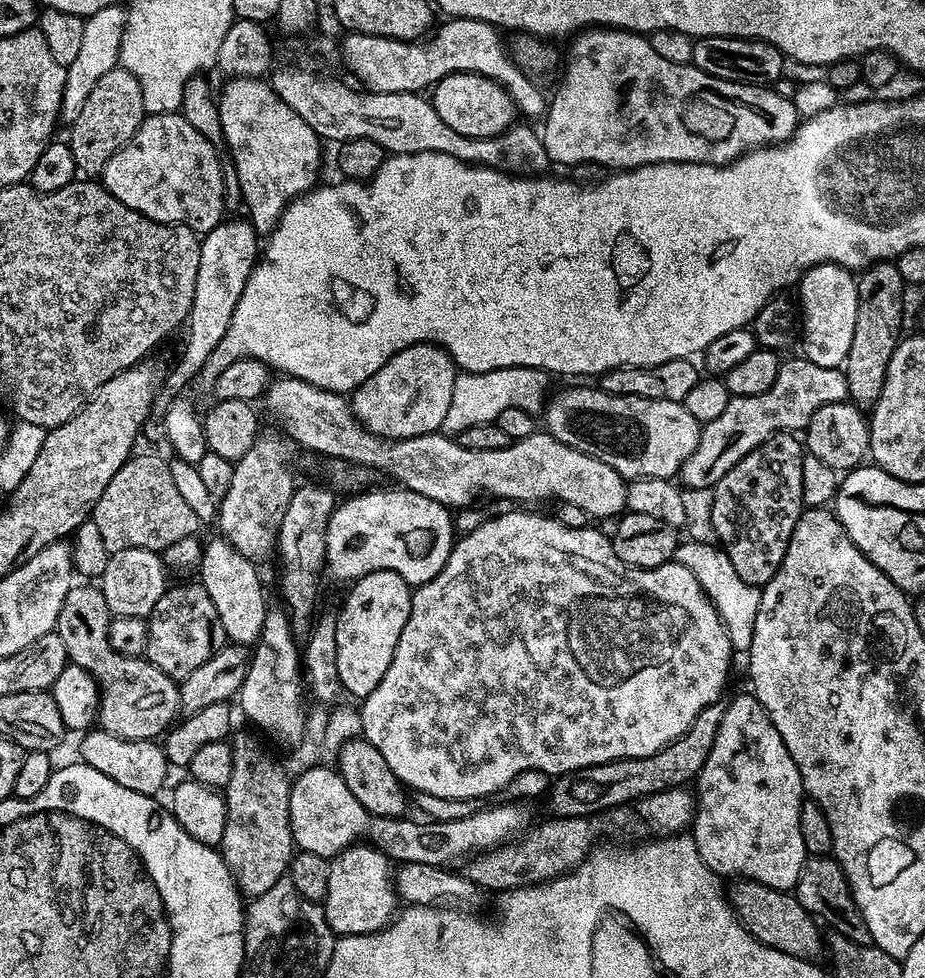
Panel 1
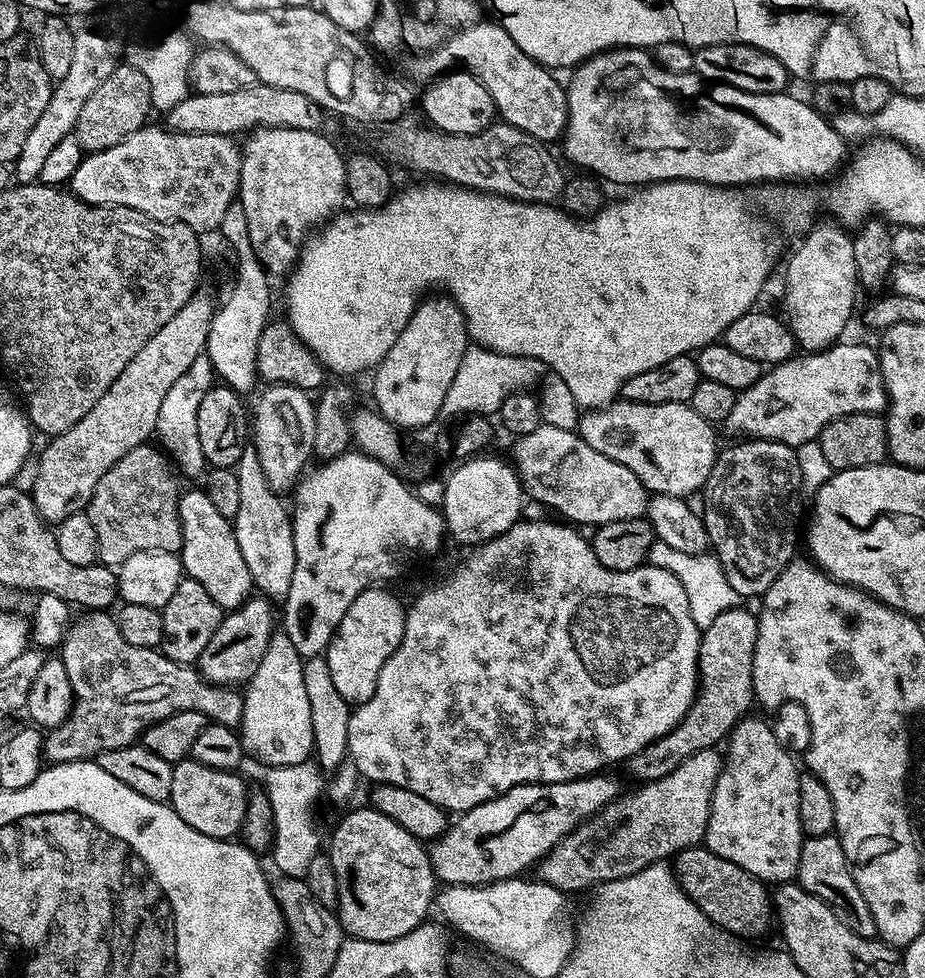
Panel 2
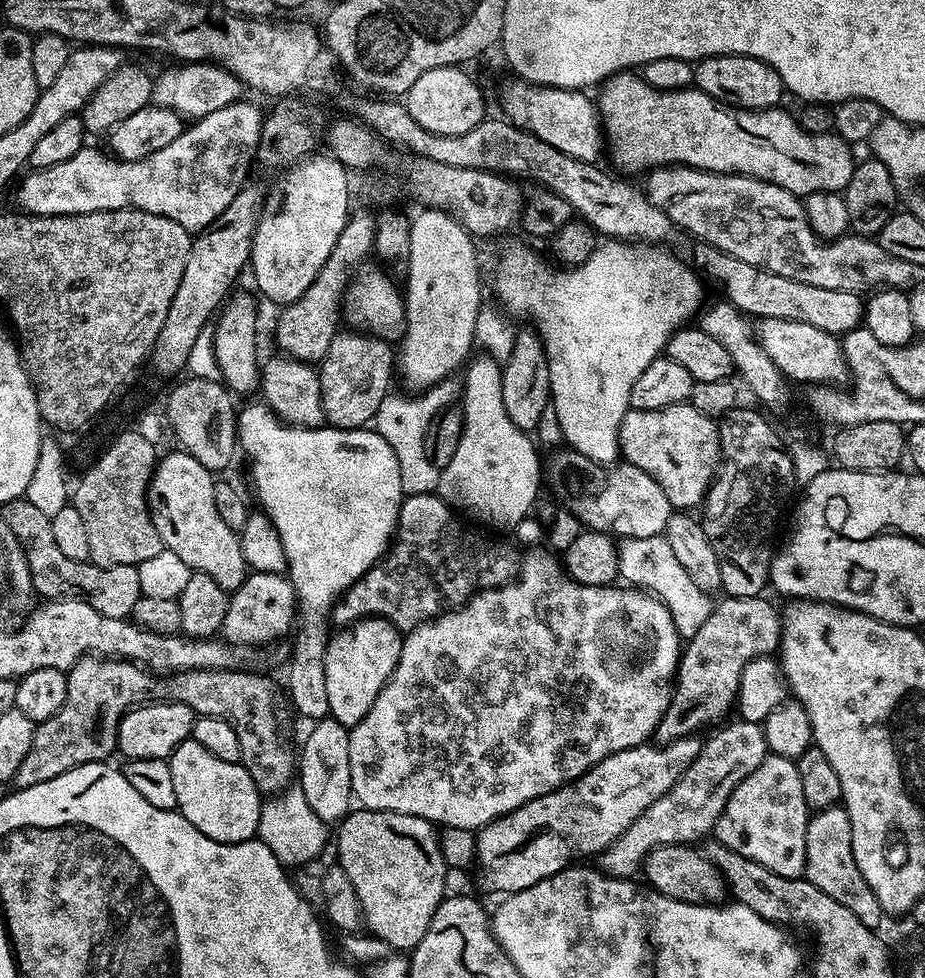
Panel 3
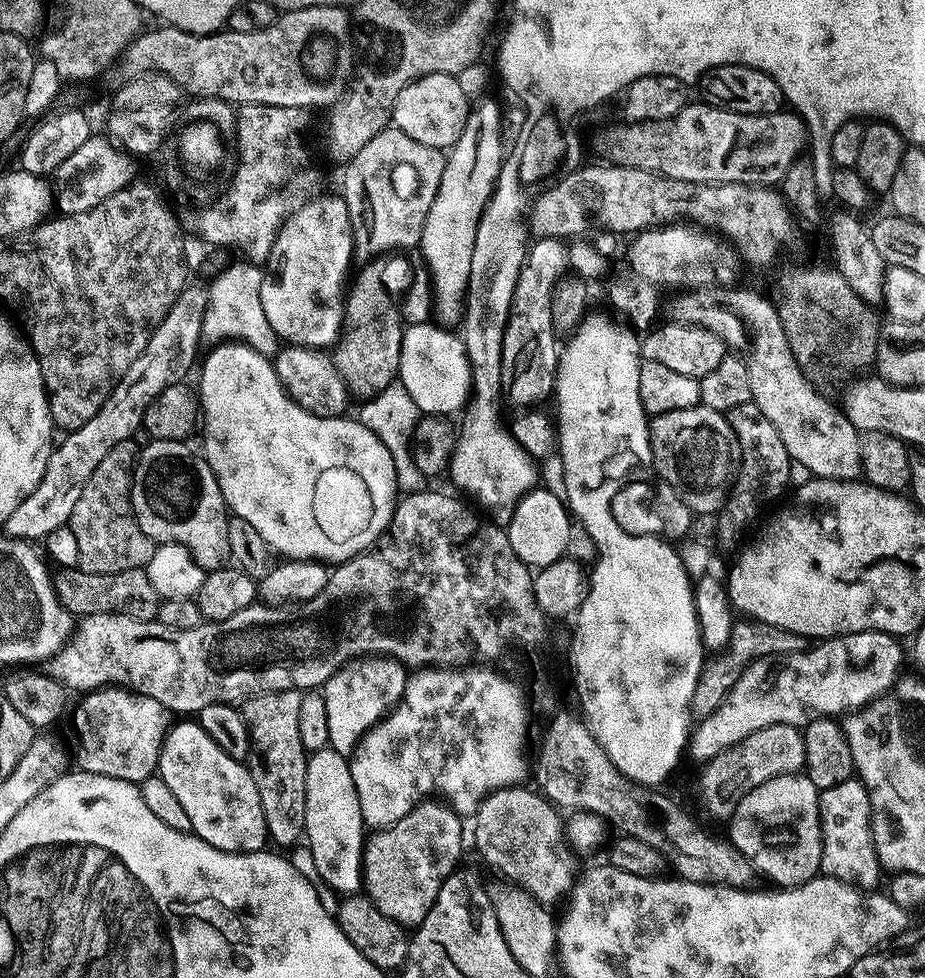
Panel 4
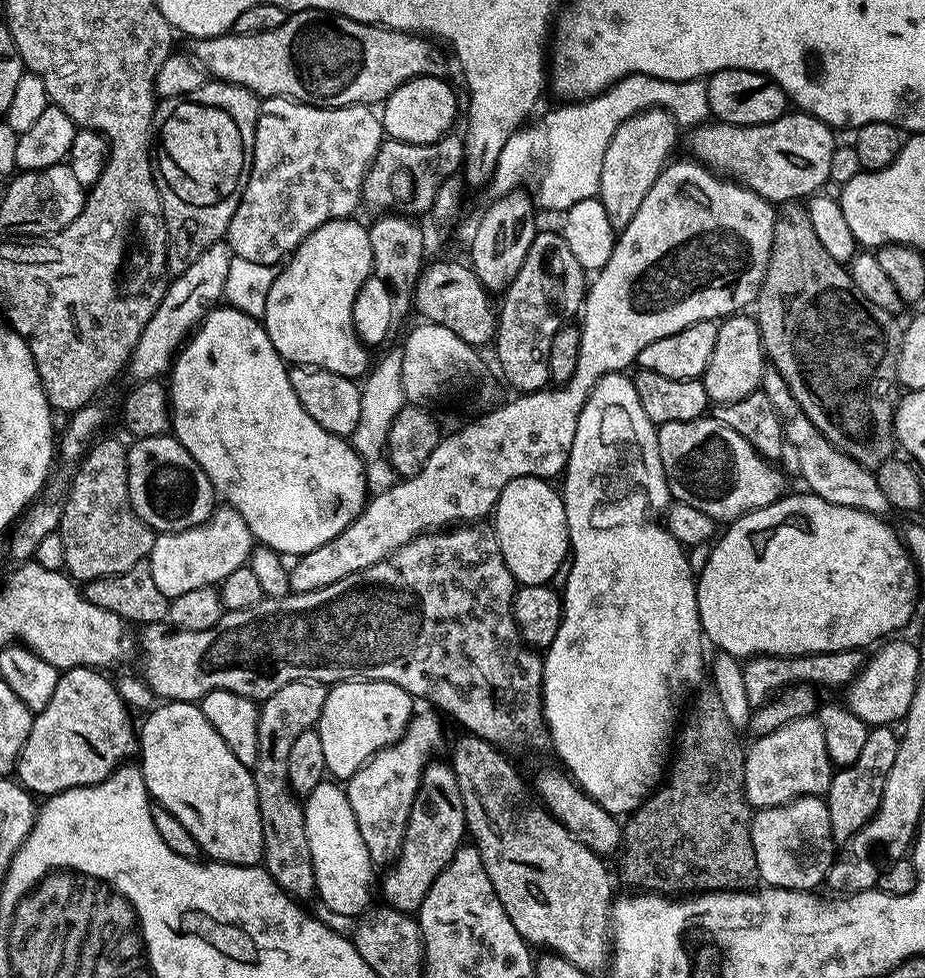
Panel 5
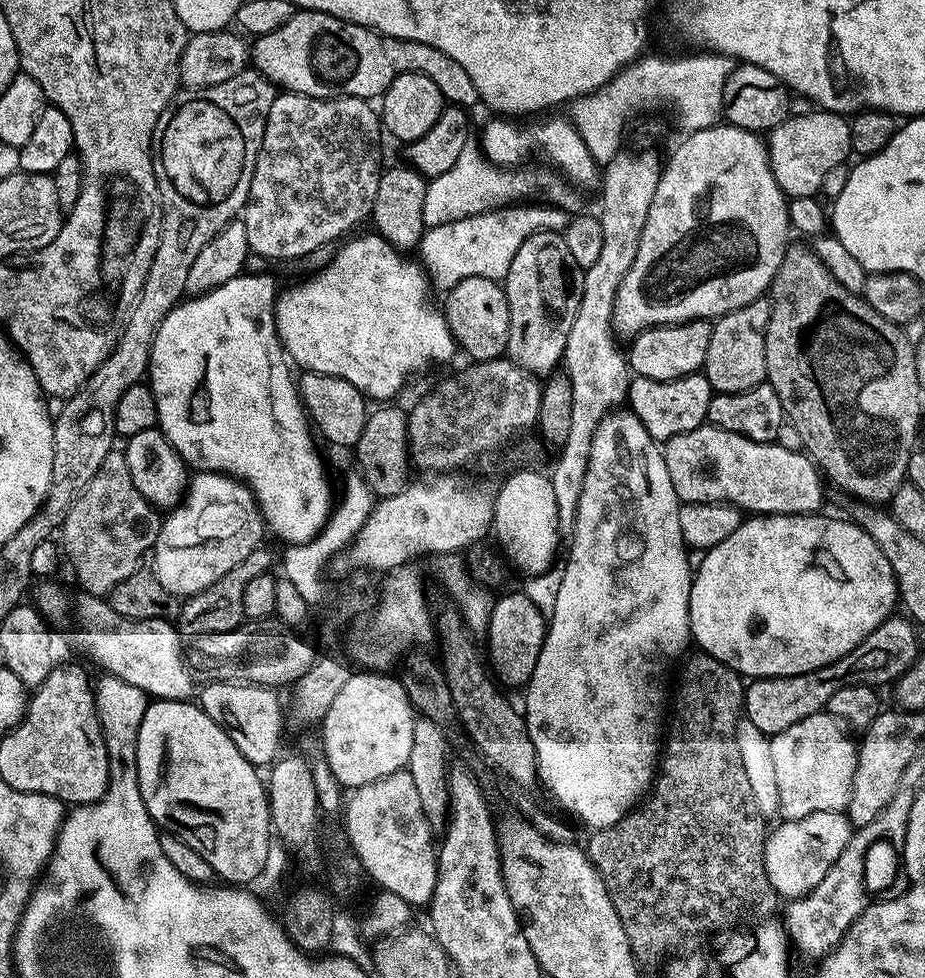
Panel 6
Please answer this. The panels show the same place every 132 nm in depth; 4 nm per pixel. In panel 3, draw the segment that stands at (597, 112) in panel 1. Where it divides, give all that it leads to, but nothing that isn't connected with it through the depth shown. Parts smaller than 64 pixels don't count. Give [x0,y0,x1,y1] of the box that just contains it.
[598,70,854,198]

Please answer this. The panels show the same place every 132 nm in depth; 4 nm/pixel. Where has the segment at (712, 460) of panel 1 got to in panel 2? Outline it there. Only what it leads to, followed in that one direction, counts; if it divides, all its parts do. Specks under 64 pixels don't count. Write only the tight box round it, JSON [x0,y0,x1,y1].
[726,342,888,449]

